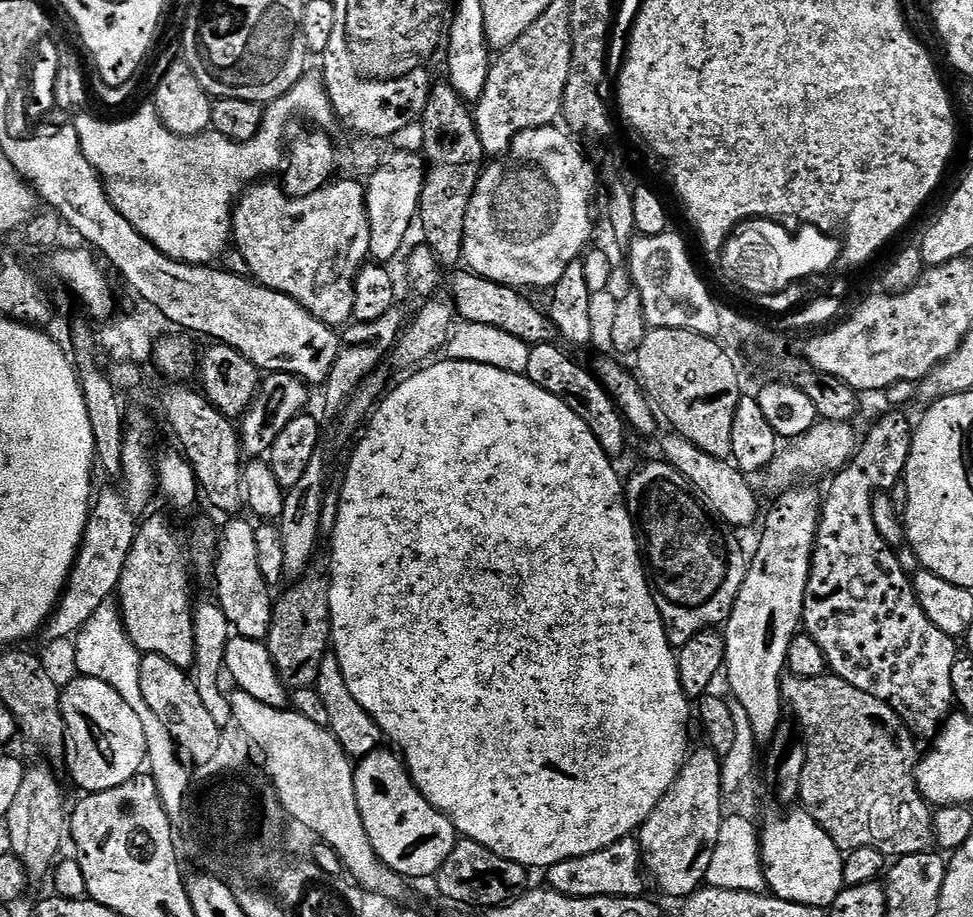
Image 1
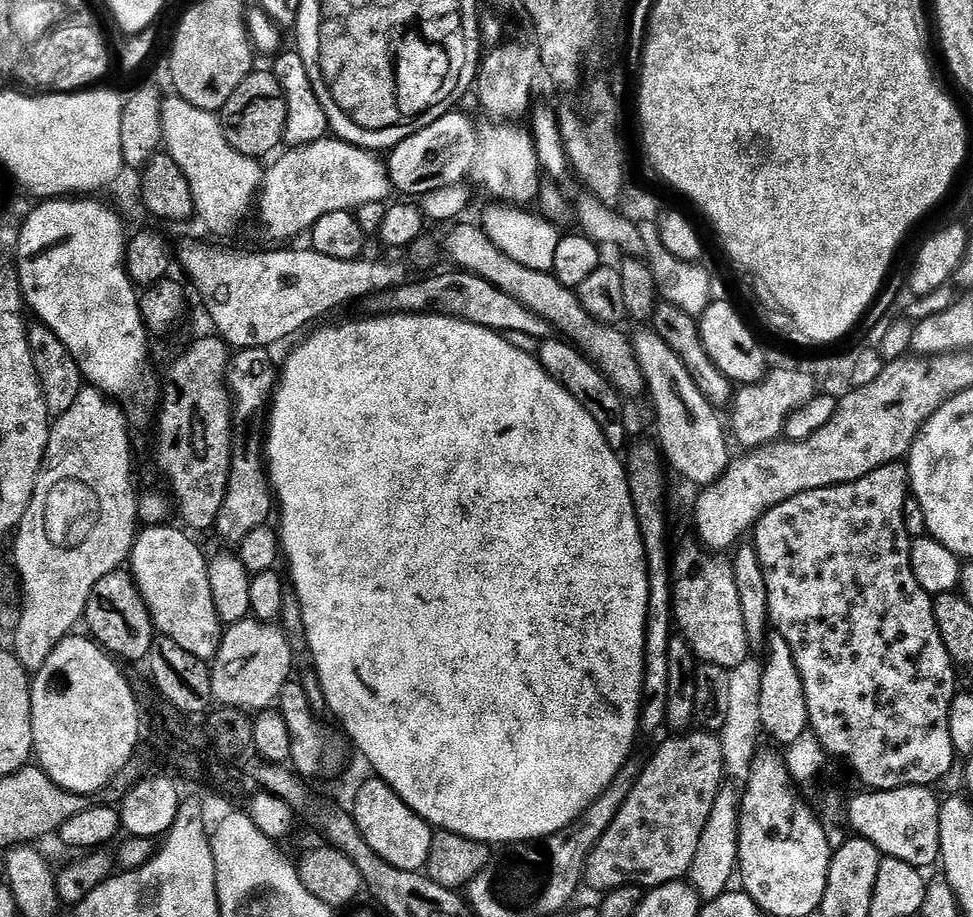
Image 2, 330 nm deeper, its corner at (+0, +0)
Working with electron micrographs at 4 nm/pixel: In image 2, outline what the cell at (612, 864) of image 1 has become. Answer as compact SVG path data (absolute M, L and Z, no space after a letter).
M688 730L671 738L673 740L666 741L646 760L634 790L630 790L630 798L622 802L618 818L610 822L610 830L602 834L598 846L594 846L590 854L588 865L584 867L584 879L587 887L597 888L597 893L603 894L631 884L651 890L687 877L694 854L698 851L698 841L702 839L702 830L706 830L706 818L710 818L710 810L714 810L714 798L718 798L726 784L723 746L719 735L703 730Z

